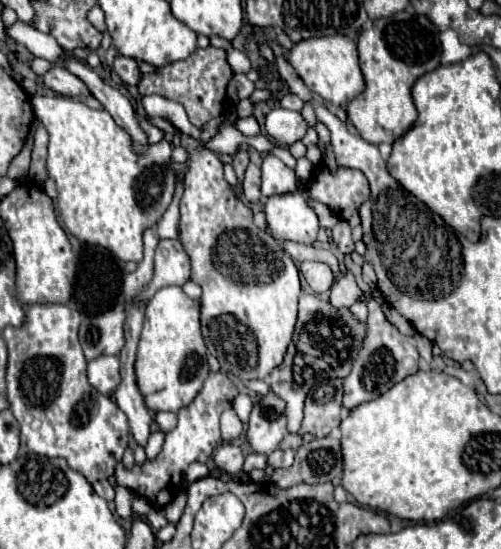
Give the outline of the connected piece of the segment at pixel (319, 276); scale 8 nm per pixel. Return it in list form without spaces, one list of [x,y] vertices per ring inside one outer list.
[[[304,261],[300,267],[302,275],[306,277],[310,289],[314,293],[326,293],[334,285],[334,273],[326,263],[320,261]]]

